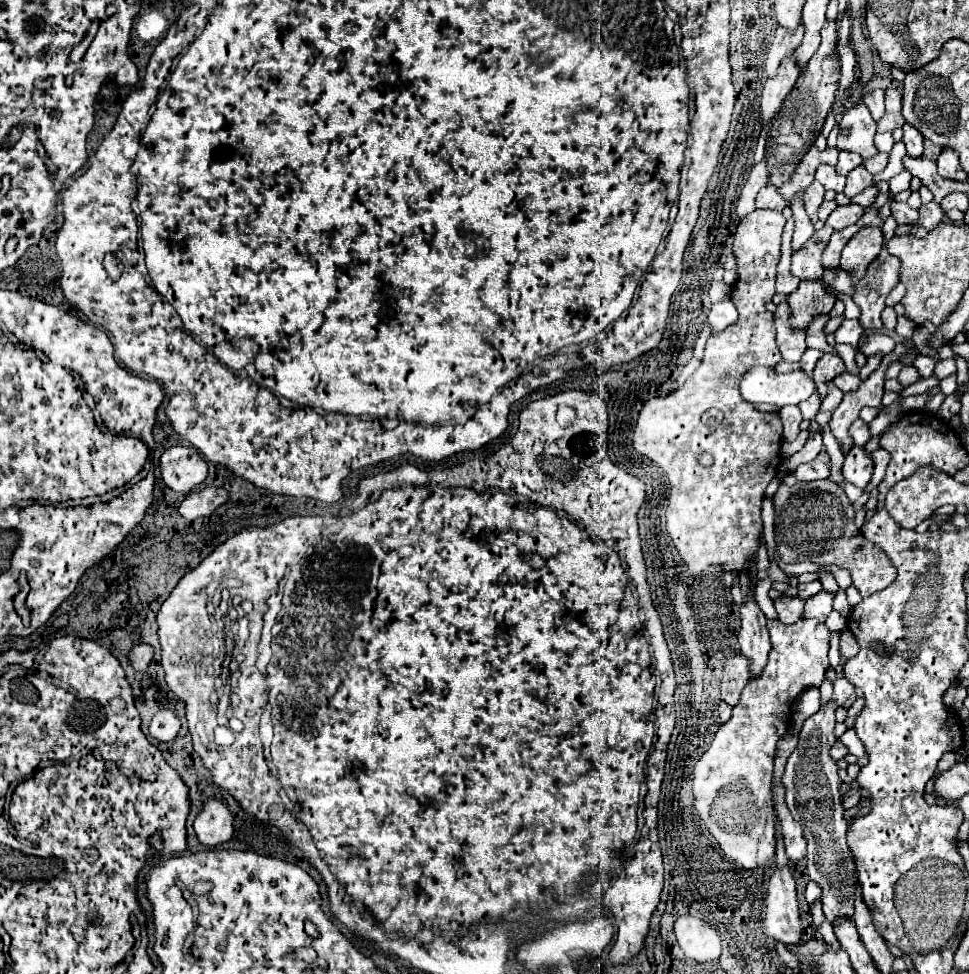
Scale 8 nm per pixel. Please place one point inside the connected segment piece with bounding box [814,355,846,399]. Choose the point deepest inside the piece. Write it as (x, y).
(830, 366)

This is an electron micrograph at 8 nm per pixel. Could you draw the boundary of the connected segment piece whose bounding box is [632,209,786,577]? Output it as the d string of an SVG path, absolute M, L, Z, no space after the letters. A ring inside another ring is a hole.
M756 209L738 223L732 253L740 277L730 295L738 309L738 321L708 337L700 367L682 387L666 397L648 399L644 403L632 431L634 451L648 455L646 459L660 467L668 467L668 491L664 493L664 489L656 489L656 493L658 497L666 495L666 531L684 565L688 535L688 565L692 565L692 577L698 577L710 565L726 567L730 573L742 573L754 567L762 539L760 505L768 483L776 477L782 463L780 417L776 413L760 413L750 403L742 401L738 383L750 367L776 367L782 361L782 355L776 349L774 325L764 325L772 323L772 313L766 311L764 303L774 295L784 223L784 215L770 209ZM712 407L724 413L724 421L716 431L702 427L700 421L702 413ZM750 443L762 443L762 449L766 447L766 461L752 461ZM702 453L714 455L712 467L698 465ZM678 471L680 479L674 479L674 475L678 477Z

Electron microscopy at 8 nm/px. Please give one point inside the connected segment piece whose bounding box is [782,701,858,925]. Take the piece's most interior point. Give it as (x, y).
(813, 795)

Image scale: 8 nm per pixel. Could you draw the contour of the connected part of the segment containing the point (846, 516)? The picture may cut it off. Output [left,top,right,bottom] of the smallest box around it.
[774,481,896,597]

